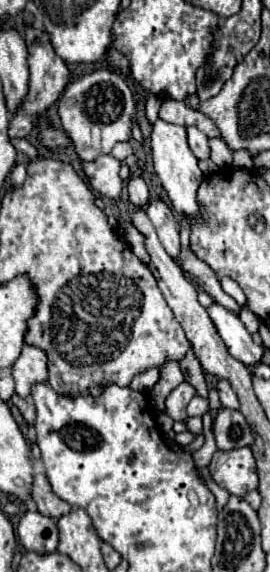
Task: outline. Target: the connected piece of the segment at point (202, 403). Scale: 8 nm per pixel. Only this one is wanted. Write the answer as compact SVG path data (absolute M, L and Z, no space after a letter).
M195 396L186 408L189 417L202 416L209 410L209 399Z

